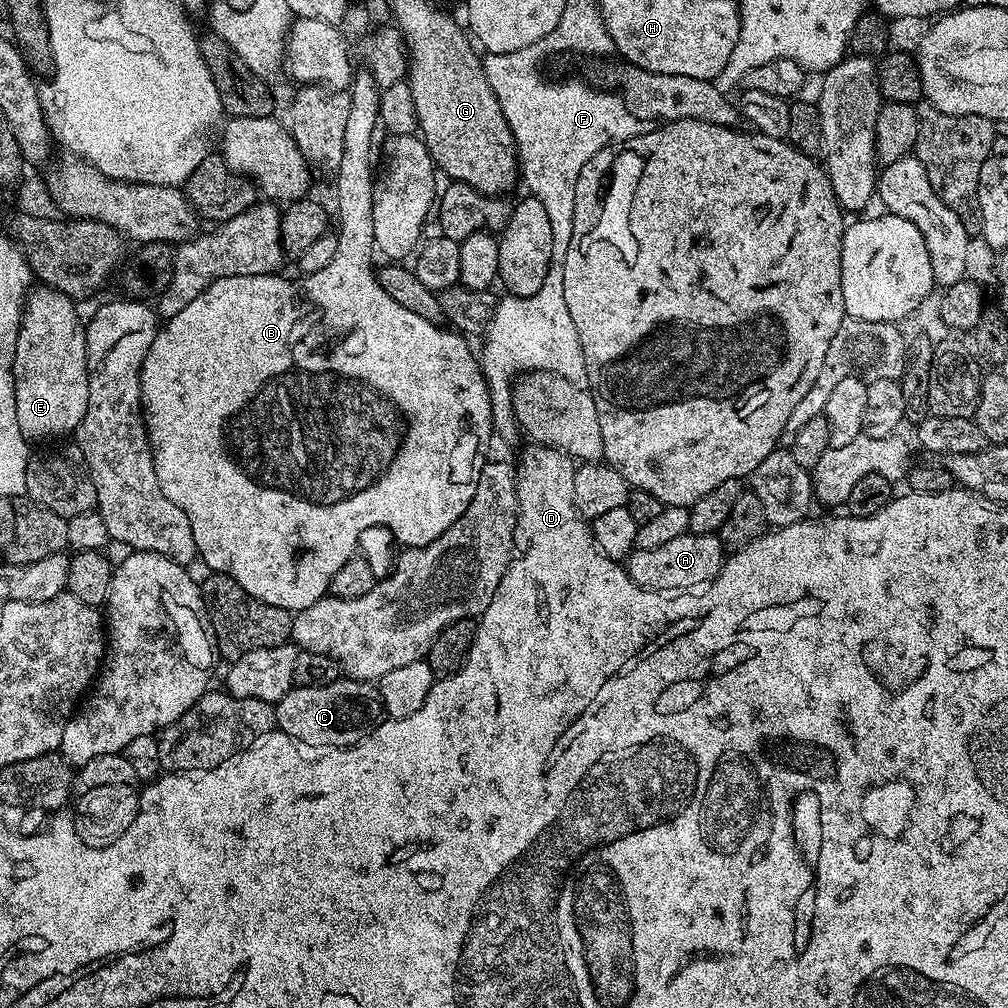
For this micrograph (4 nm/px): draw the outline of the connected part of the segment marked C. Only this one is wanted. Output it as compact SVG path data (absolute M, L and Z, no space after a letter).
M351 678L335 680L334 683L328 686L310 686L309 688L297 688L294 686L281 700L275 701L274 707L276 710L276 728L279 731L286 733L287 736L294 738L298 742L306 742L310 746L318 746L319 748L349 748L351 744L359 744L377 724L381 723L382 717L385 715L384 703L380 701L379 687L367 680L354 680Z

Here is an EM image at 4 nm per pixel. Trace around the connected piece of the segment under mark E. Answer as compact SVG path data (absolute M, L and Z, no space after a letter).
M47 286L33 287L24 301L12 373L18 430L29 442L75 433L86 414L90 386L85 325L76 308L65 292Z

